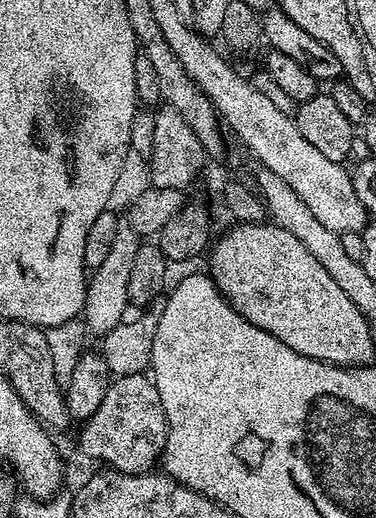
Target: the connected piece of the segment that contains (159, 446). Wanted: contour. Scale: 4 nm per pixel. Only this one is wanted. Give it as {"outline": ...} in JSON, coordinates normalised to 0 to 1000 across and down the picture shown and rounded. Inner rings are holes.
{"outline":[[[319,722],[290,739],[271,784],[239,809],[221,813],[213,834],[213,865],[245,888],[269,888],[269,898],[332,915],[383,915],[418,902],[434,882],[447,844],[447,809],[431,784],[431,768],[415,743],[383,722]]]}

